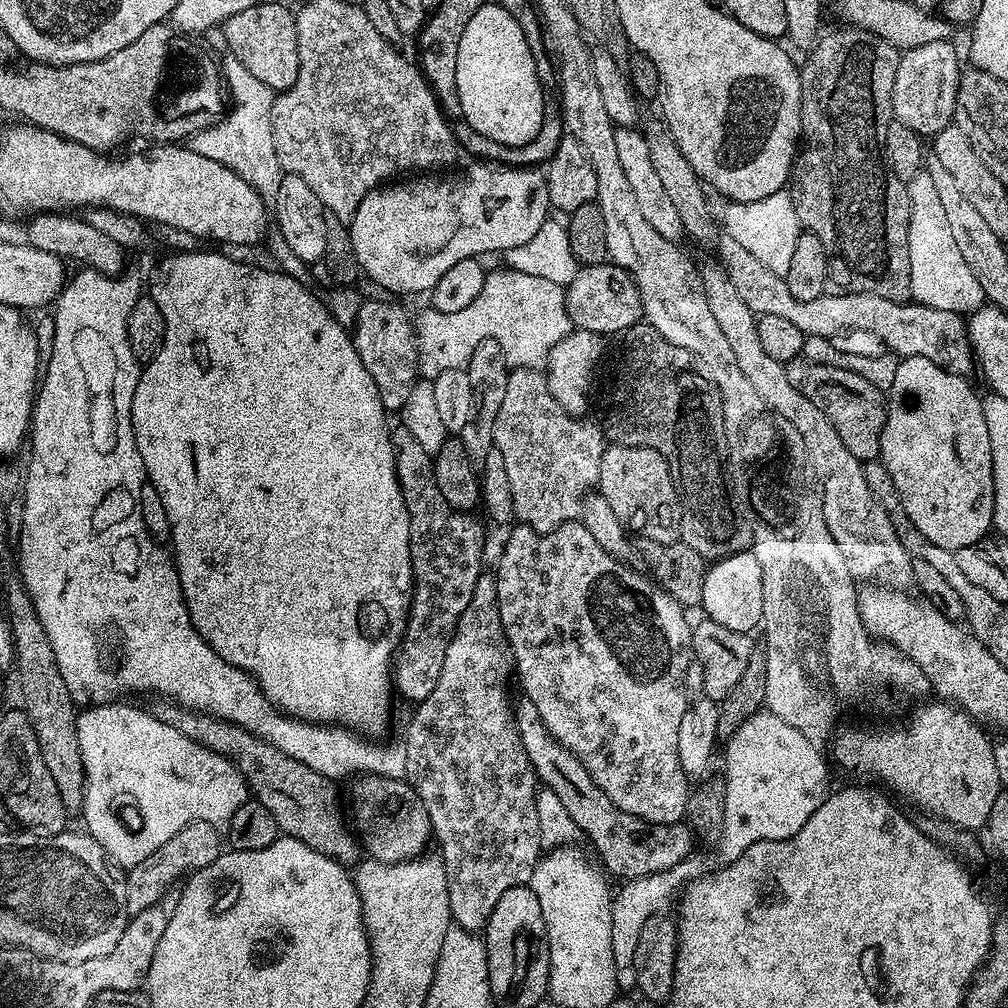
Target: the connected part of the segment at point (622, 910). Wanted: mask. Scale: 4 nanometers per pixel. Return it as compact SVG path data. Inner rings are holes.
M687 859L668 870L658 871L656 874L640 876L637 879L627 880L622 888L615 891L611 904L611 949L614 953L615 982L617 989L630 992L636 988L637 970L634 969L635 947L638 946L639 931L647 918L661 915L668 910L668 906L675 901L679 892L694 876L690 873L694 860Z

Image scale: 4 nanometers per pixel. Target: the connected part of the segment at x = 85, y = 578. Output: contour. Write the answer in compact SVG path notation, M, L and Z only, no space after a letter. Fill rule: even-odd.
M85 267L80 271L82 272L78 273L73 280L71 277L65 283L64 289L60 291L60 295L54 301L56 325L52 328L52 353L49 356L47 353L46 367L43 369L42 379L34 393L32 406L30 425L32 453L28 456L28 468L26 467L25 513L22 514L22 530L18 543L18 549L20 549L18 567L24 578L24 586L28 589L30 598L38 610L38 618L42 620L46 638L50 640L50 646L54 650L56 665L62 678L68 683L68 693L72 695L73 701L80 703L81 700L81 705L88 706L93 702L112 702L117 698L127 697L124 696L127 692L156 692L152 694L181 704L183 708L190 708L193 712L205 712L219 720L242 726L250 734L262 738L262 742L270 742L270 746L274 746L278 750L282 750L282 754L294 758L294 762L302 762L306 766L310 766L310 770L314 770L319 776L328 777L333 782L339 781L339 776L348 776L347 778L389 776L395 780L405 779L404 754L399 747L387 748L384 744L376 744L380 742L361 738L347 728L310 724L306 720L295 720L294 717L280 712L264 697L262 690L251 676L238 670L238 666L230 666L230 662L218 658L215 650L202 639L196 627L192 625L175 563L170 559L169 553L167 551L164 553L160 549L163 547L149 536L146 526L142 522L142 510L140 509L140 491L146 483L146 477L142 454L138 454L138 446L134 442L132 403L134 402L134 390L140 381L142 364L136 359L134 350L128 341L128 319L133 306L142 295L142 280L140 284L138 277L128 276L129 274L121 274L117 277L107 276L104 273L96 272L92 267Z

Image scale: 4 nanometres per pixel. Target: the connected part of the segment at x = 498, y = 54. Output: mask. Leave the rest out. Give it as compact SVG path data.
M489 2L467 23L457 44L457 94L461 99L463 123L468 123L480 136L505 144L505 149L518 148L534 140L542 126L546 95L536 73L537 53L528 45L526 34L508 11L498 2Z

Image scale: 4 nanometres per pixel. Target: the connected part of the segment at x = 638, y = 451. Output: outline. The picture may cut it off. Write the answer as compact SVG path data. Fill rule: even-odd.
M638 446L605 447L598 492L610 502L614 518L618 518L633 537L650 538L659 544L674 544L680 540L680 499L676 497L676 487L662 454Z

